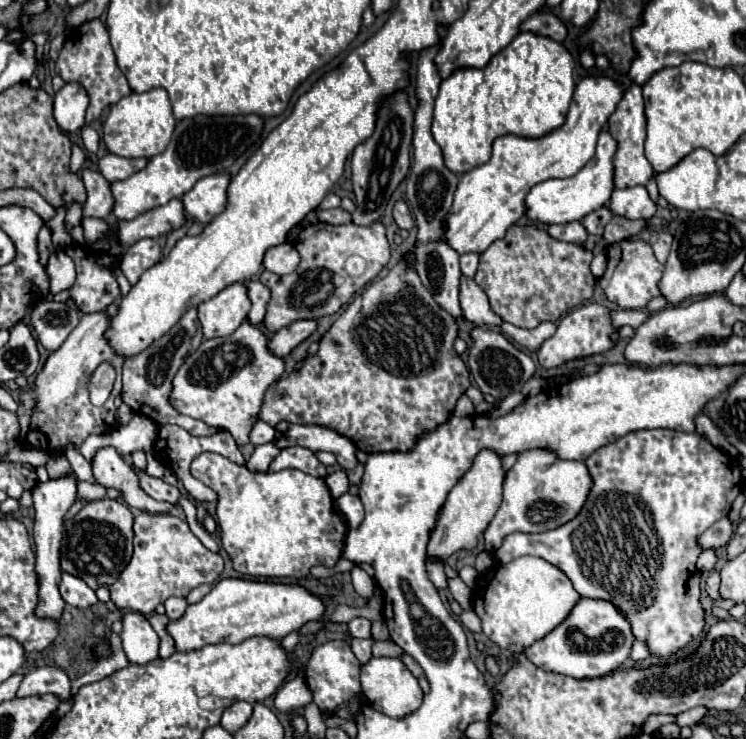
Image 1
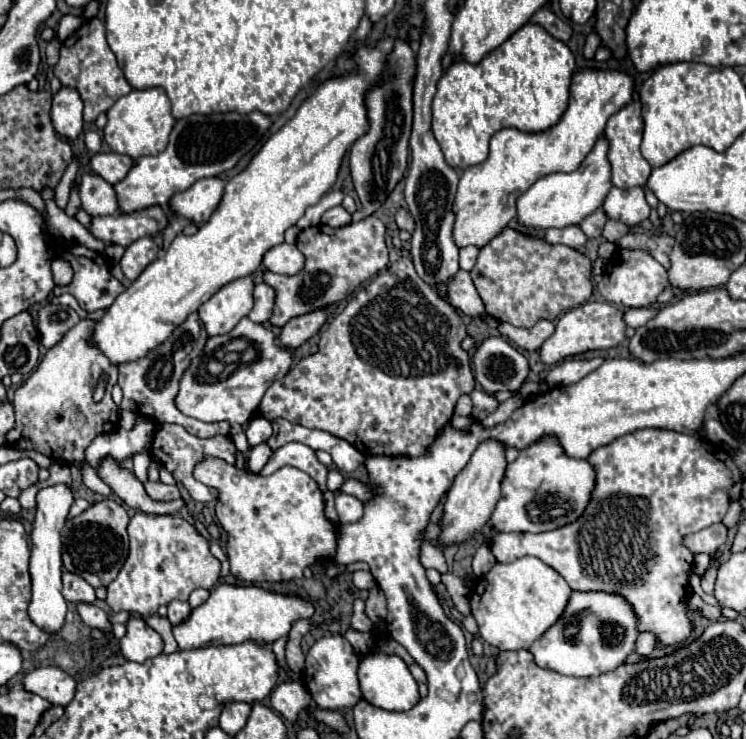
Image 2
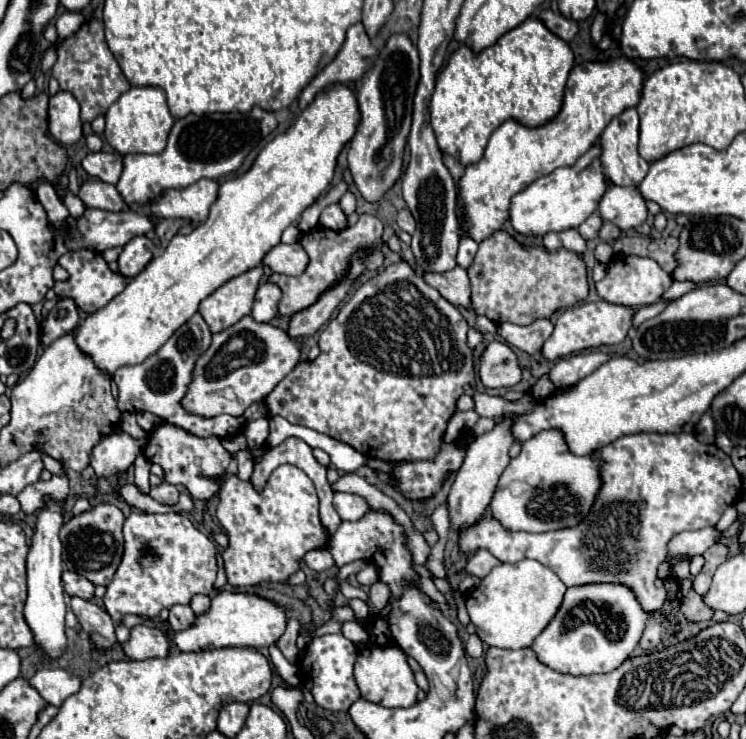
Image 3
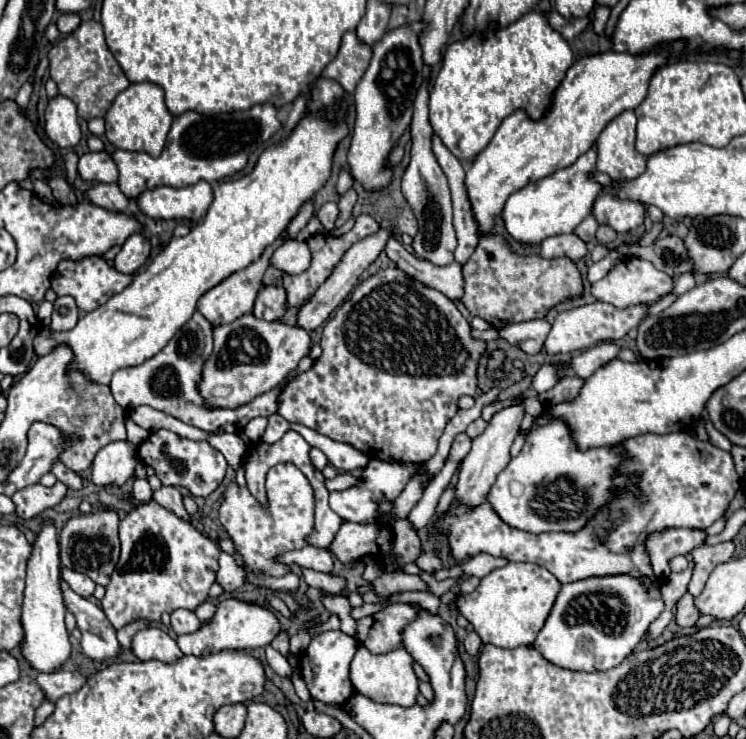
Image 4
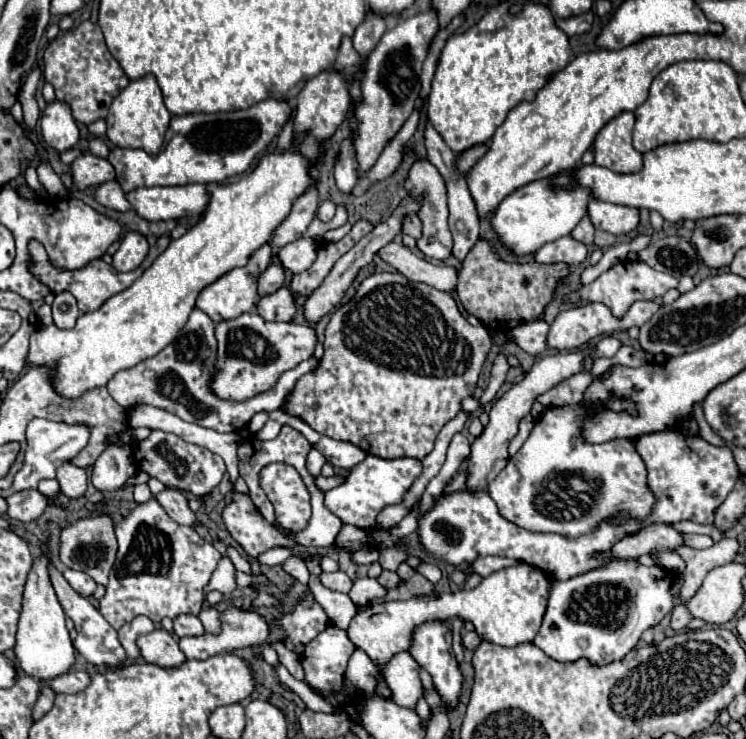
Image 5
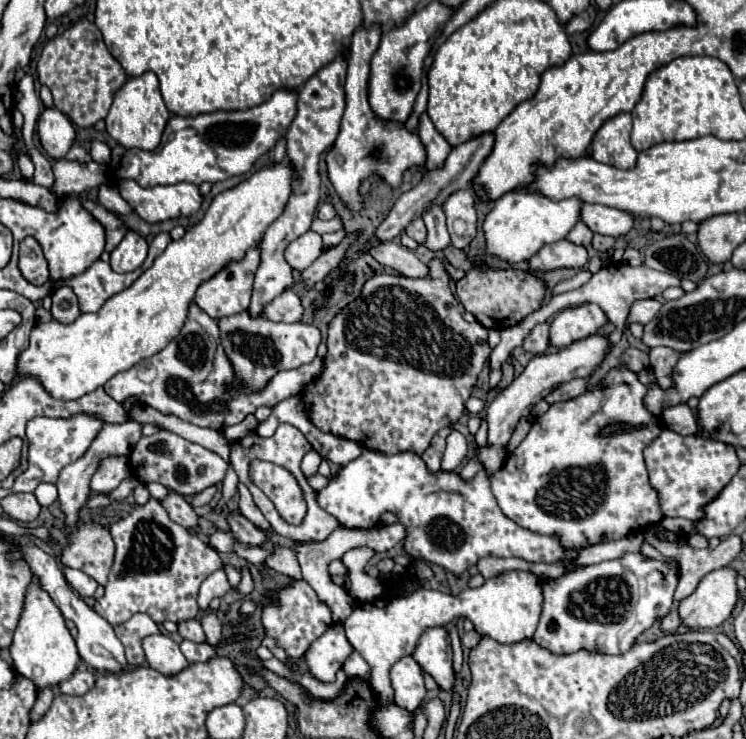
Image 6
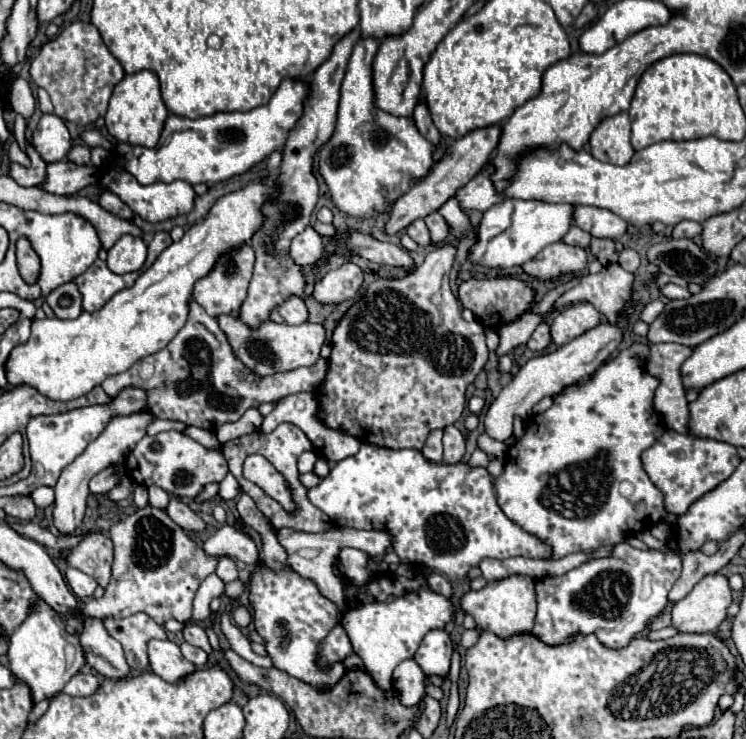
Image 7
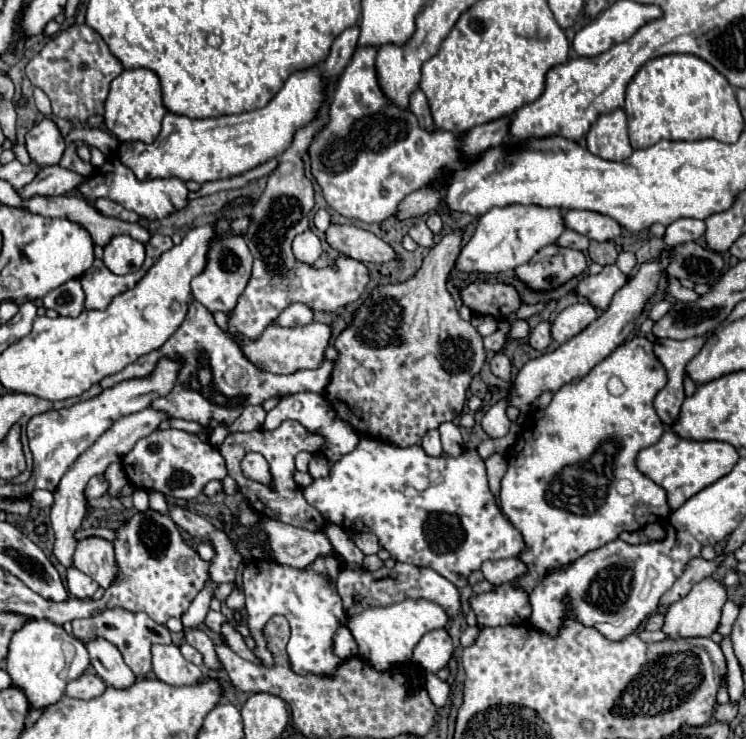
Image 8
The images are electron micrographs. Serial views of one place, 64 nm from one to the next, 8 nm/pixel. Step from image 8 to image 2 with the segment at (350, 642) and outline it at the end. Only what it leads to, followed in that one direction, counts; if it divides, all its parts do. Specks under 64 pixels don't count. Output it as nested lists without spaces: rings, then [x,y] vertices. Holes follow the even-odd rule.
[[[324,636],[306,654],[306,668],[302,680],[310,688],[310,694],[320,708],[324,710],[350,708],[362,700],[362,692],[358,686],[358,664],[360,656],[354,654],[350,642],[346,642],[344,636]]]

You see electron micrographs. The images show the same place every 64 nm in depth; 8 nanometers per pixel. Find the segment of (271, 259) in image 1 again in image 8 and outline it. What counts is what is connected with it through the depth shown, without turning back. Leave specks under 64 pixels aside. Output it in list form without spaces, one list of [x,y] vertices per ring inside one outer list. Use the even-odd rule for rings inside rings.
[[[306,230],[294,238],[292,252],[294,252],[296,260],[300,260],[304,264],[314,264],[322,254],[320,238],[312,230]]]

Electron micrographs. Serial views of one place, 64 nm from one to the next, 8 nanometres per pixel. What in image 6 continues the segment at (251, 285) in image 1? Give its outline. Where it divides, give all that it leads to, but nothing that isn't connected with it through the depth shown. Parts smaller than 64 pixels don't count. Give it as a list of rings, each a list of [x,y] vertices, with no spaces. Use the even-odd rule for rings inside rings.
[[[284,290],[280,296],[264,306],[262,316],[272,322],[298,322],[302,316],[300,298],[292,290]]]

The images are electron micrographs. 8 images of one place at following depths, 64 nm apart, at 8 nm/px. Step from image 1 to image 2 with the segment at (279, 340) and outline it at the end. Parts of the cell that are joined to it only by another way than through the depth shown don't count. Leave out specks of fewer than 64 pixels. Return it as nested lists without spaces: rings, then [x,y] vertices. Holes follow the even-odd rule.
[[[316,310],[314,314],[304,314],[302,318],[292,318],[280,332],[278,340],[284,348],[296,350],[302,342],[312,338],[326,320],[328,310]]]

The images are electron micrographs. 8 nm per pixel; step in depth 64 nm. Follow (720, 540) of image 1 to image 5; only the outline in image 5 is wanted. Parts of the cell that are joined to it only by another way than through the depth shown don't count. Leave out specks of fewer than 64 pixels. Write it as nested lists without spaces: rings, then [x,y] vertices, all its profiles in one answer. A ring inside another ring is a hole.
[[[648,526],[634,538],[624,538],[612,550],[616,558],[640,558],[650,556],[656,566],[662,566],[658,554],[674,552],[676,548],[684,546],[684,536],[672,526]]]

